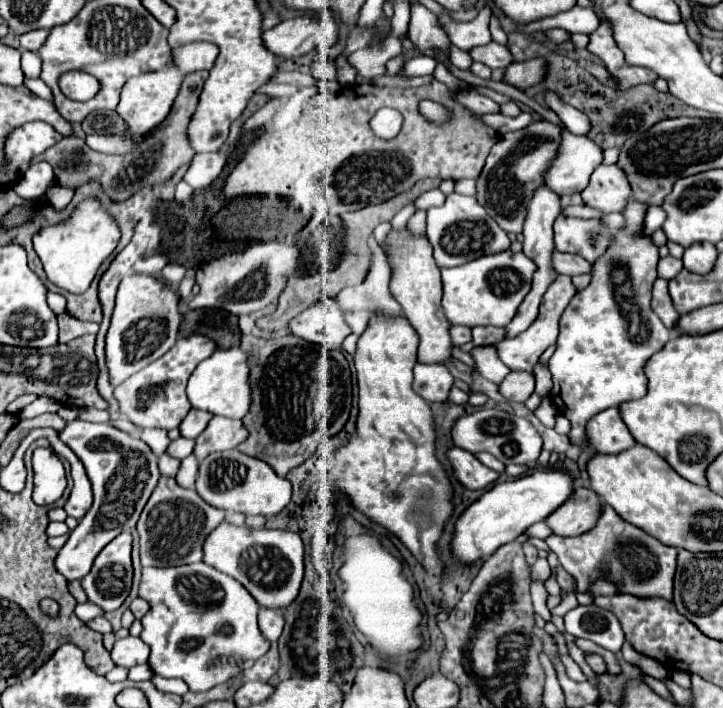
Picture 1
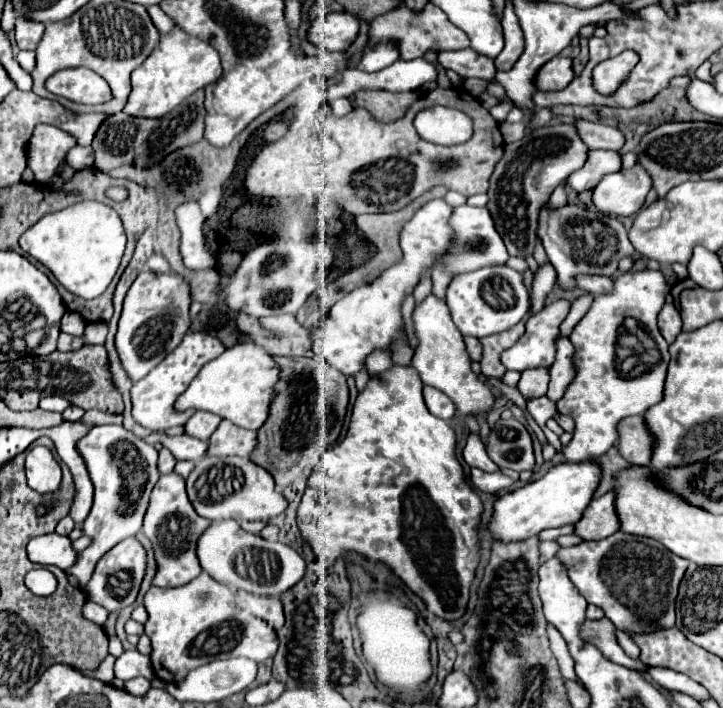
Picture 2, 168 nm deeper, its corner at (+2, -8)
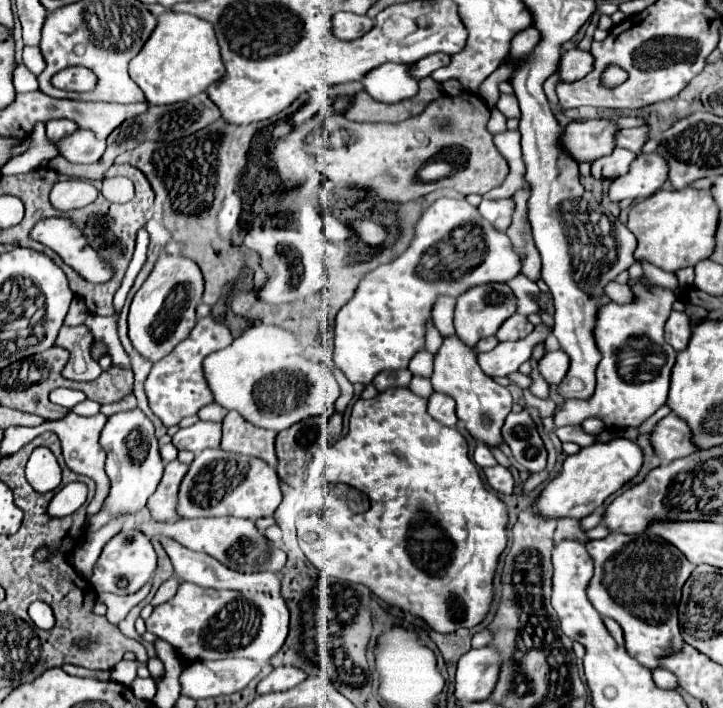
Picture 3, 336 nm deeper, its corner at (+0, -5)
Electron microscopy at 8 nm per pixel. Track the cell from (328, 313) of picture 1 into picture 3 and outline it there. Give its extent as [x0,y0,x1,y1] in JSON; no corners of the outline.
[334,199,520,383]

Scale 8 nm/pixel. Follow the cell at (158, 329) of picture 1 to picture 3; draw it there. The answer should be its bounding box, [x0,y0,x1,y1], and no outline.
[128,253,204,363]

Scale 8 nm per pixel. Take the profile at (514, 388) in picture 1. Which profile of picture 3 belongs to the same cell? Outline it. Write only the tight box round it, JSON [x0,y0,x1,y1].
[538,349,570,385]

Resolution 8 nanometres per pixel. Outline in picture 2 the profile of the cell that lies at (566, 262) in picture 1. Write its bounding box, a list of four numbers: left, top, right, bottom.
[576,274,612,294]

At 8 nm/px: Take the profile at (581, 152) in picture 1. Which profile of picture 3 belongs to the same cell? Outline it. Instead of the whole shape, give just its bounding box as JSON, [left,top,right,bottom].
[592,149,636,179]

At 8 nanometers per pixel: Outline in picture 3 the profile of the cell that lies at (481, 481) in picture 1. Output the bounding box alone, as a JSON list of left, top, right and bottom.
[484,465,514,495]

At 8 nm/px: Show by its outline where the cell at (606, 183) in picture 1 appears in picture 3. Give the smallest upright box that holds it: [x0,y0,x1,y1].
[608,153,668,201]

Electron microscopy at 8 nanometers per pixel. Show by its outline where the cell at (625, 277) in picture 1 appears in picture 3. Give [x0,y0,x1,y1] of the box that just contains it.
[554,283,676,429]

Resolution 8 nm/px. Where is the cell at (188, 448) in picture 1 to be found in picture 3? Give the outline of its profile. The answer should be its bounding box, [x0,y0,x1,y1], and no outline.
[172,421,222,453]

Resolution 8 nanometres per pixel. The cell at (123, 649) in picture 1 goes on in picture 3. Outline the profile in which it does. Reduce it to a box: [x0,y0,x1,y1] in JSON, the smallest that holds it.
[110,661,138,685]

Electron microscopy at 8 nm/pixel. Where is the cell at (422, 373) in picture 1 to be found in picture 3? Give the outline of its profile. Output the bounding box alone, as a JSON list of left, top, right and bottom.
[428,393,456,427]

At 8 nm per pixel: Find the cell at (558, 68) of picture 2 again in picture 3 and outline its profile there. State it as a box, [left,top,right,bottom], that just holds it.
[560,49,594,81]

